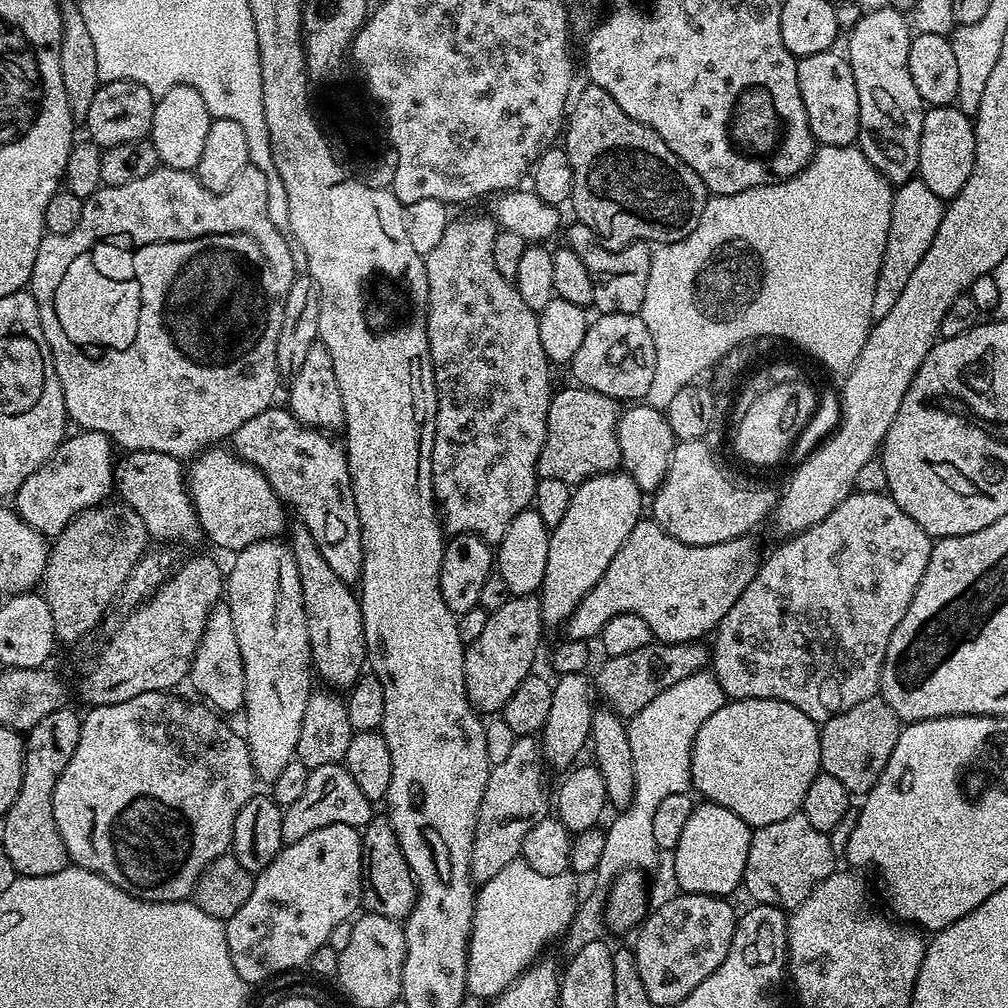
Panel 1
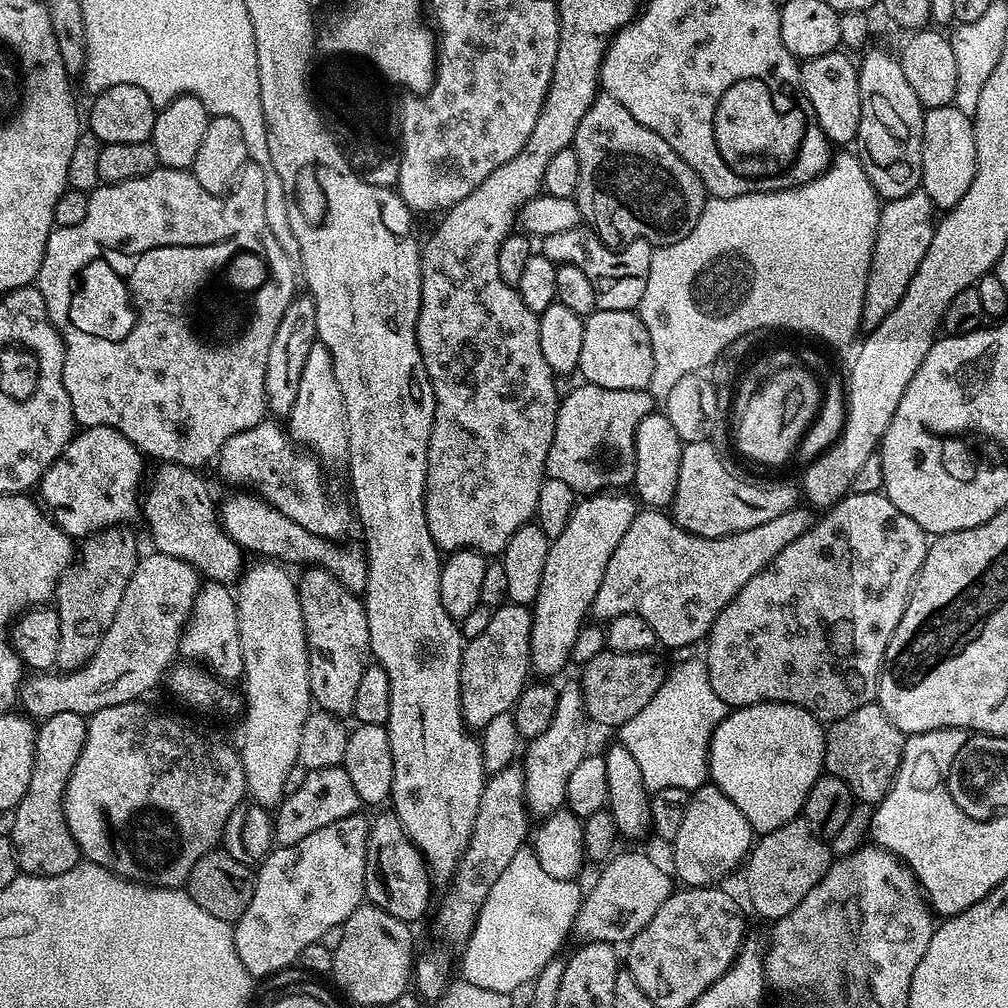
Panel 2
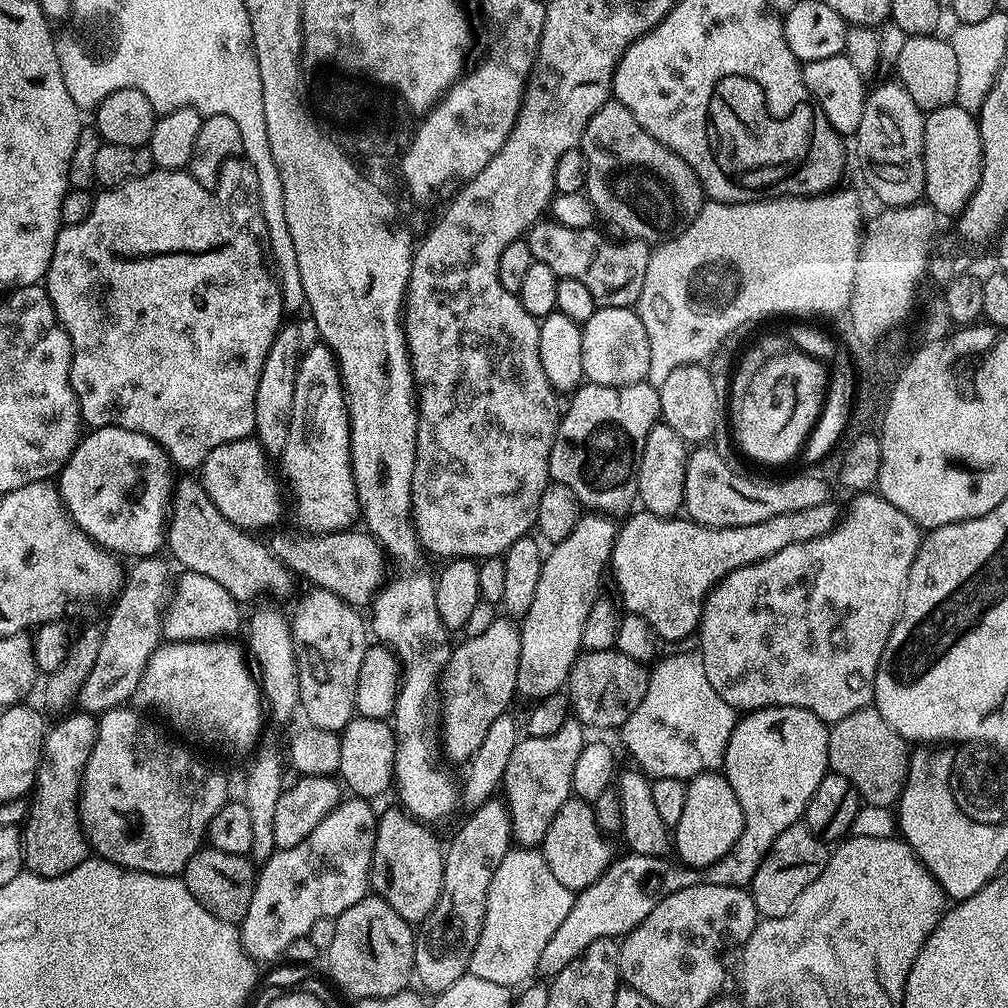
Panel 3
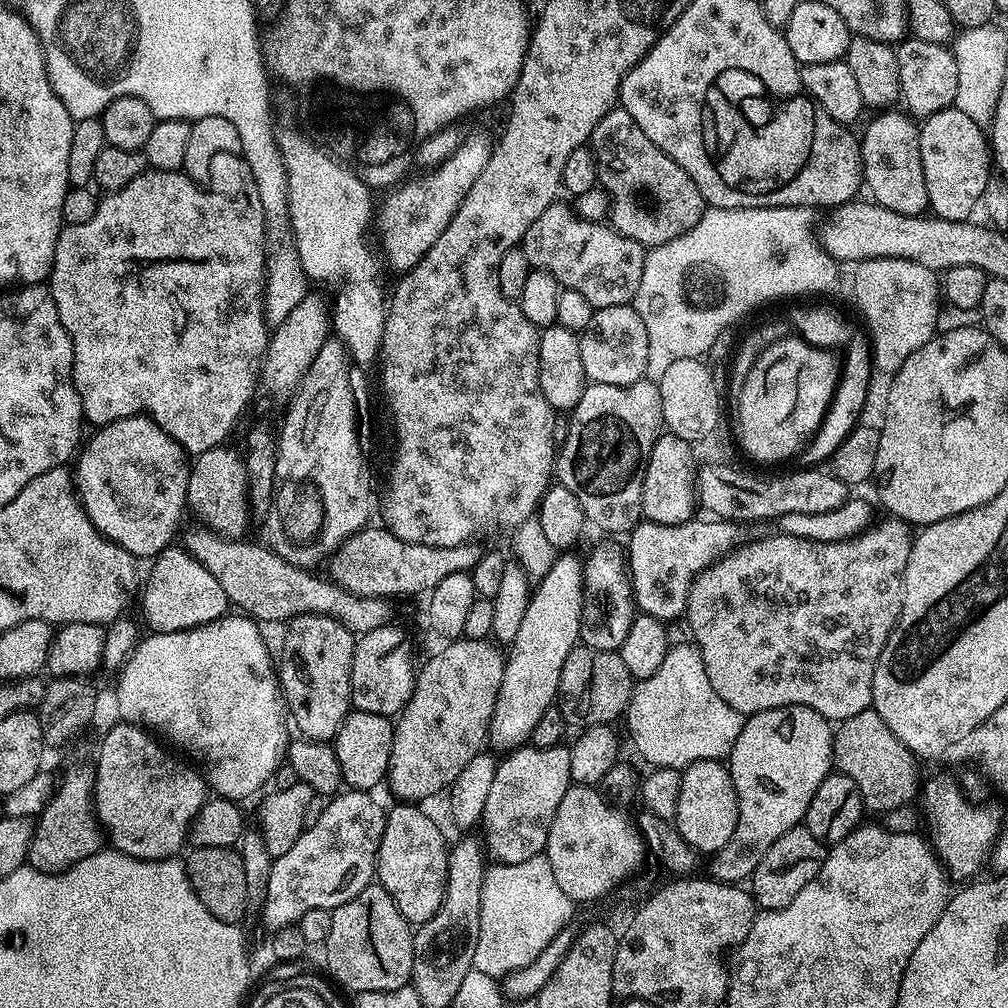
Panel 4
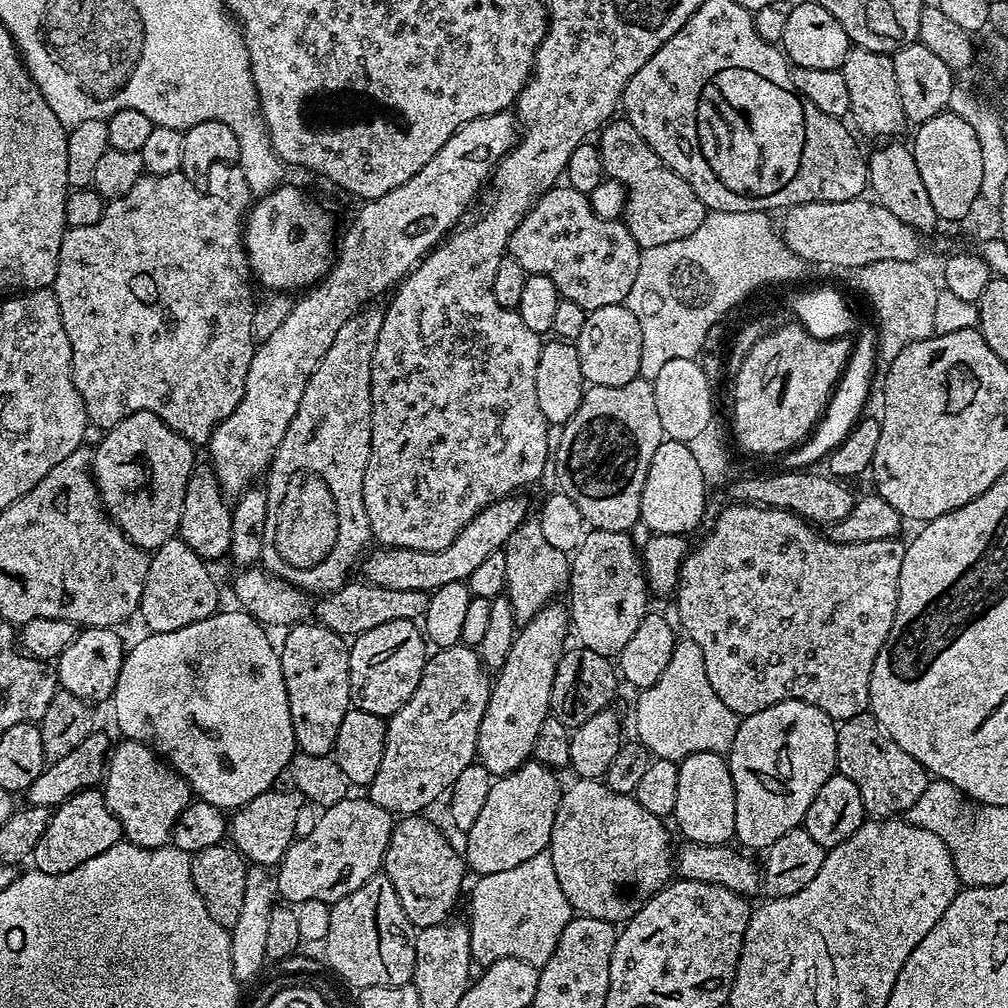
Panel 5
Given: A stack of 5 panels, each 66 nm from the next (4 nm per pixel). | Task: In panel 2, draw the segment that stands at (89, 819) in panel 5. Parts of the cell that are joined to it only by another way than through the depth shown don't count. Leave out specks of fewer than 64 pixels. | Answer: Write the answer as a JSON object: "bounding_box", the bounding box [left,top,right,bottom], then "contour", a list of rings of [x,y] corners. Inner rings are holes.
{"bounding_box":[10,712,87,876],"contour":[[[73,712],[54,714],[43,720],[36,729],[34,770],[30,774],[30,786],[26,786],[26,794],[22,794],[22,802],[18,802],[18,806],[10,816],[12,819],[10,839],[16,851],[16,867],[21,873],[30,876],[57,876],[58,874],[66,874],[66,870],[81,863],[80,848],[74,842],[74,834],[70,834],[70,826],[66,826],[64,791],[66,790],[66,782],[70,782],[74,762],[78,762],[78,754],[82,754],[87,729],[87,719]]]}

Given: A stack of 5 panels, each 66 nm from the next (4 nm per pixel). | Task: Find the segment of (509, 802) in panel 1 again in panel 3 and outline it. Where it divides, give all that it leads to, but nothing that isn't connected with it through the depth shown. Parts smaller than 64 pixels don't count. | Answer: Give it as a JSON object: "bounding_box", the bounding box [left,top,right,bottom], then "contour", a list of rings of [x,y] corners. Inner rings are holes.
{"bounding_box":[414,799,514,993],"contour":[[[488,799],[482,806],[471,809],[467,815],[468,821],[453,834],[452,841],[446,844],[442,890],[438,902],[432,907],[430,914],[424,917],[415,933],[414,962],[416,967],[414,976],[418,984],[420,980],[421,986],[419,985],[419,987],[425,993],[444,992],[448,986],[454,986],[454,982],[458,982],[458,978],[469,975],[470,954],[474,954],[474,950],[478,946],[478,938],[482,934],[482,926],[486,918],[486,898],[490,890],[490,882],[494,878],[494,870],[500,865],[502,858],[506,858],[506,854],[514,844],[512,819],[508,813],[508,805],[504,803],[503,799]]]}

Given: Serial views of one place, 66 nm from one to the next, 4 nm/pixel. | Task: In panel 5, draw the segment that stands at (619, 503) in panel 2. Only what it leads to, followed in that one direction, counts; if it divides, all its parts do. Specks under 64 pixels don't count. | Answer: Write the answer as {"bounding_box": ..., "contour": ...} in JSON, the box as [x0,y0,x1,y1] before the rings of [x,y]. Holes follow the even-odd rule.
{"bounding_box":[476,603,570,778],"contour":[[[558,603],[545,605],[517,631],[506,662],[491,681],[492,693],[486,702],[486,714],[482,714],[476,755],[493,778],[510,774],[532,759],[534,738],[538,738],[542,722],[550,715],[556,661],[564,655],[564,639],[570,636],[569,609]]]}

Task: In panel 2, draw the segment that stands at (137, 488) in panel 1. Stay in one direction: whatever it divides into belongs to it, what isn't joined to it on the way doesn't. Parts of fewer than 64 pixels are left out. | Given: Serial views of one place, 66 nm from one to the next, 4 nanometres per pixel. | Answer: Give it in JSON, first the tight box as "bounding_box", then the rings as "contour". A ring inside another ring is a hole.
{"bounding_box":[142,463,246,581],"contour":[[[161,463],[157,468],[160,469],[153,474],[152,485],[147,485],[142,496],[142,520],[148,523],[151,547],[186,562],[209,581],[239,581],[246,564],[245,553],[220,527],[217,503],[212,502],[212,492],[204,485],[201,473],[181,464]]]}

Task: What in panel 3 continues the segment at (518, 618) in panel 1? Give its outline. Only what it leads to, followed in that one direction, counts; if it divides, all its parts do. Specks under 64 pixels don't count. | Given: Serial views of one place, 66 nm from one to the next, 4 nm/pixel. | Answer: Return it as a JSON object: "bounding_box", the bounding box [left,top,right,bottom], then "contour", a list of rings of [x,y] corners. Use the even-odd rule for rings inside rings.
{"bounding_box":[438,618,522,762],"contour":[[[498,618],[493,624],[486,629],[482,634],[477,636],[470,636],[461,639],[461,644],[457,643],[452,649],[452,656],[448,659],[448,664],[444,667],[444,675],[441,676],[438,685],[438,700],[442,705],[442,752],[449,761],[460,760],[460,762],[467,762],[474,754],[474,750],[478,750],[478,746],[482,746],[482,738],[486,738],[486,733],[490,731],[490,726],[499,716],[505,715],[509,711],[508,708],[512,704],[512,698],[517,697],[516,690],[516,675],[518,674],[518,658],[522,650],[522,642],[520,641],[520,629],[517,621],[512,618]]]}

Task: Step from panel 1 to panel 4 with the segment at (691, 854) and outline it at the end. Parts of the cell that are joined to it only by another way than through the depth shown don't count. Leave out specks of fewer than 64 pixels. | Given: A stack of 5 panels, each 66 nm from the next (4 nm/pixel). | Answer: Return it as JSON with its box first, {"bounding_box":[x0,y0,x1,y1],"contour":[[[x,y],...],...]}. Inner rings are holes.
{"bounding_box":[674,760,738,853],"contour":[[[718,760],[694,762],[682,771],[682,790],[678,794],[678,814],[674,827],[697,853],[721,852],[732,841],[738,826],[738,798],[727,763]]]}

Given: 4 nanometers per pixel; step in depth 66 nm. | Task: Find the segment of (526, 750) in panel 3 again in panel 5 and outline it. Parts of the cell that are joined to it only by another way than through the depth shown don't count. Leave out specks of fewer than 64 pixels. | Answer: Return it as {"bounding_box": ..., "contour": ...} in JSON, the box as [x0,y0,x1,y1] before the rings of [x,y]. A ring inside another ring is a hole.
{"bounding_box":[462,759,562,877],"contour":[[[531,759],[518,770],[493,779],[486,806],[482,806],[474,826],[470,826],[465,839],[468,841],[462,847],[467,867],[471,871],[473,868],[477,877],[514,870],[514,866],[522,866],[522,862],[549,851],[562,791],[556,776],[559,775],[553,769]]]}

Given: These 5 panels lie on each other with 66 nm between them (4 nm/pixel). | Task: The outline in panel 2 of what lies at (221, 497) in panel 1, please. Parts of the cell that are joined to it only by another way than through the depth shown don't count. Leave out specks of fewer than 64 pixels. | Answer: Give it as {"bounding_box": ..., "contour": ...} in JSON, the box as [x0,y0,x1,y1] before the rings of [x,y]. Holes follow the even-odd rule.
{"bounding_box":[218,490,368,594],"contour":[[[236,490],[233,496],[228,496],[223,502],[219,505],[218,515],[220,518],[220,527],[224,529],[224,533],[228,535],[232,539],[232,541],[239,546],[245,553],[251,554],[251,552],[257,552],[255,555],[260,558],[267,558],[269,560],[275,560],[277,562],[283,562],[285,565],[293,566],[292,564],[300,564],[299,566],[311,566],[313,568],[325,568],[330,574],[334,576],[338,580],[338,582],[342,582],[342,586],[346,586],[351,592],[360,594],[363,593],[364,587],[366,586],[366,582],[368,581],[368,562],[365,556],[365,553],[361,551],[359,547],[356,548],[340,548],[344,546],[337,546],[333,541],[324,540],[321,536],[315,536],[314,534],[310,534],[310,530],[306,530],[302,526],[298,526],[298,522],[290,522],[290,518],[286,518],[286,514],[282,514],[279,512],[273,504],[268,504],[261,498],[261,496],[253,494],[248,490]]]}

